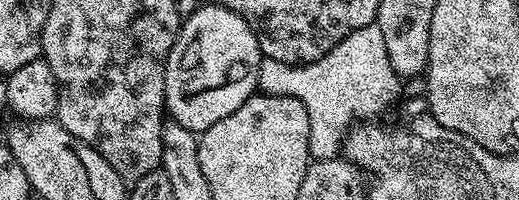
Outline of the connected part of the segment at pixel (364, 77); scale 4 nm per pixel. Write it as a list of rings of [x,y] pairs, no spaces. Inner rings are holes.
[[[377,22],[364,25],[364,29],[356,29],[348,37],[344,37],[337,45],[330,50],[327,55],[320,57],[316,61],[311,63],[299,63],[297,65],[293,63],[285,63],[284,61],[276,61],[275,59],[263,58],[260,69],[258,70],[258,85],[257,90],[263,91],[263,96],[266,97],[281,97],[286,101],[304,101],[304,109],[308,109],[308,119],[310,121],[310,157],[311,160],[315,159],[333,159],[343,150],[346,142],[346,135],[355,126],[356,121],[374,121],[382,115],[394,102],[398,99],[398,94],[402,91],[403,80],[400,78],[398,70],[392,65],[392,61],[388,57],[388,45],[384,43],[384,33],[380,33]]]

